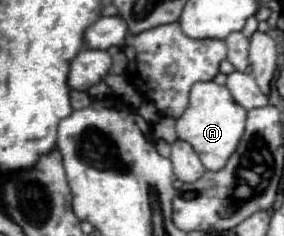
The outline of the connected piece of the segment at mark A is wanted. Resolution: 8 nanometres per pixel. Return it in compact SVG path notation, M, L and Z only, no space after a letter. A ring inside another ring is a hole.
M215 81L195 83L191 89L191 103L185 109L185 113L177 119L175 129L177 129L177 137L181 141L187 141L195 149L195 153L199 155L207 171L219 171L223 169L223 165L237 149L243 137L245 117L247 117L247 111L233 101L227 87L217 85Z

